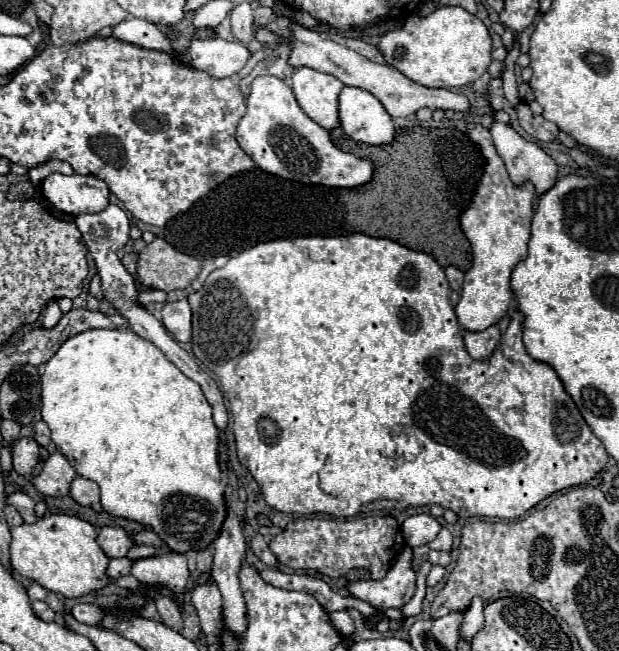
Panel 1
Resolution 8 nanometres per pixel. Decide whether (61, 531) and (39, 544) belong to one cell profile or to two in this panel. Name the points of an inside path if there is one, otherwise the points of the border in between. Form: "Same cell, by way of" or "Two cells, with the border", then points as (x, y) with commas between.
Same cell, by way of (48, 535)

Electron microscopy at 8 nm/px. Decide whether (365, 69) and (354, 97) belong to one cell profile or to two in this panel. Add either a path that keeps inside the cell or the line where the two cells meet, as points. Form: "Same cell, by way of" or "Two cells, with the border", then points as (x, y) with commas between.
Two cells, with the border (344, 86), (362, 88), (367, 90), (367, 92), (371, 92), (383, 104), (383, 108), (392, 116), (392, 119), (396, 121)

